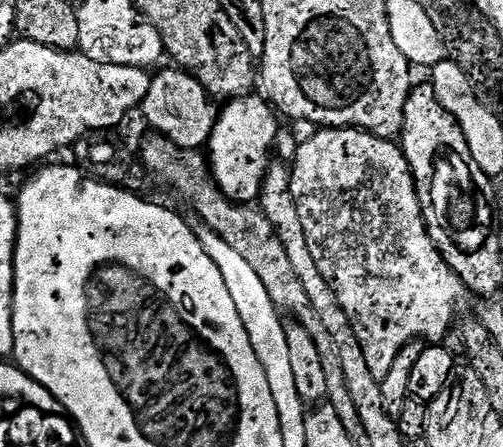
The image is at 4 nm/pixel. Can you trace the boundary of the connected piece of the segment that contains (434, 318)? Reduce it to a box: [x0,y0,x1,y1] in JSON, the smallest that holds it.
[290,127,468,381]

